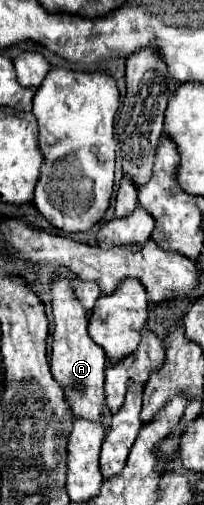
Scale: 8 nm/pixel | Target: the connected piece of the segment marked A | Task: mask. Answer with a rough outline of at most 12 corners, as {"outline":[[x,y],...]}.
{"outline":[[69,279],[53,287],[51,373],[99,421],[105,353]]}

